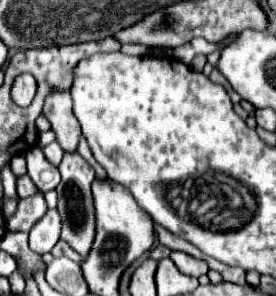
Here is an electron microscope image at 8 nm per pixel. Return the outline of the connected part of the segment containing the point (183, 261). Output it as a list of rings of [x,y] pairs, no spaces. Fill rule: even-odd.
[[[174,251],[170,255],[170,259],[174,261],[174,265],[178,265],[178,269],[184,273],[184,275],[190,275],[190,277],[200,277],[200,275],[206,275],[208,267],[204,261],[200,259],[194,259],[186,253],[180,253],[180,251]]]

